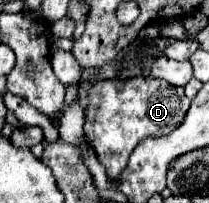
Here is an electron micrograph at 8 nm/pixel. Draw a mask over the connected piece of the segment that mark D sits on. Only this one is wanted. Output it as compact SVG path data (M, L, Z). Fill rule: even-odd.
M112 78L100 80L92 86L90 104L86 108L84 136L90 148L94 148L100 164L106 168L108 180L120 176L126 168L132 150L146 138L166 136L176 130L190 108L190 100L184 94L184 88L170 86L158 78Z

